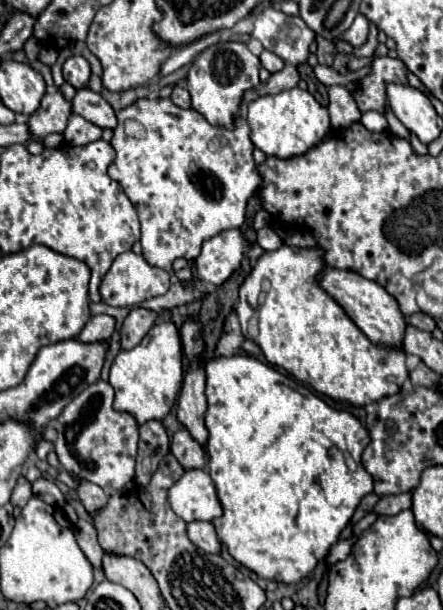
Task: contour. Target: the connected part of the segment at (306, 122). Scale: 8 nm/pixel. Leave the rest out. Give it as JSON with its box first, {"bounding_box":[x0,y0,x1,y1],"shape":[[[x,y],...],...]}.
{"bounding_box":[247,87,331,159],"shape":[[[299,87],[251,101],[247,121],[251,127],[253,145],[261,149],[265,155],[279,159],[305,155],[311,147],[321,143],[325,135],[331,131],[327,109],[309,91]]]}

